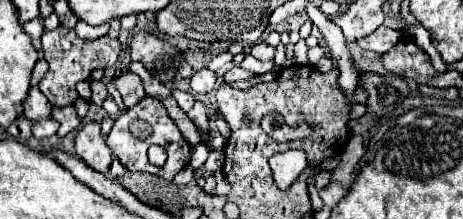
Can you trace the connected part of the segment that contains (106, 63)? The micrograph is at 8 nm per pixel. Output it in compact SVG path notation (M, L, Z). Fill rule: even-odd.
M64 25L56 27L54 31L46 31L42 35L42 47L44 47L44 59L48 61L48 73L44 75L44 79L40 81L40 91L48 97L52 107L66 107L66 105L74 105L74 101L78 99L78 91L76 91L76 83L84 81L90 77L90 73L94 69L106 69L112 67L118 61L120 55L120 41L110 39L108 35L96 39L96 41L82 41L72 29L66 29Z

